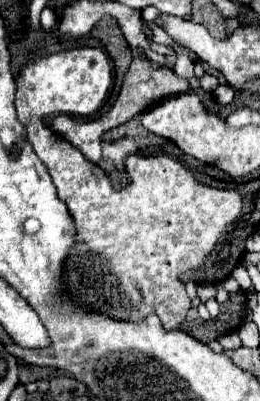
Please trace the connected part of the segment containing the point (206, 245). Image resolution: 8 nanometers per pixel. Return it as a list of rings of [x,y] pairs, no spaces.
[[[79,47],[33,59],[25,65],[19,81],[16,81],[17,117],[27,131],[27,139],[33,145],[37,157],[49,169],[59,199],[69,207],[69,213],[73,215],[79,229],[77,243],[71,249],[65,273],[65,281],[67,285],[71,285],[71,293],[79,297],[79,301],[85,301],[93,309],[99,309],[113,319],[141,321],[145,315],[155,313],[165,329],[177,329],[185,319],[187,311],[191,309],[191,299],[187,297],[185,285],[179,277],[181,273],[195,269],[195,265],[203,265],[207,261],[209,253],[225,233],[227,225],[231,225],[241,215],[241,195],[234,190],[221,190],[197,183],[191,170],[186,170],[177,158],[165,154],[130,155],[125,162],[129,185],[117,191],[113,189],[111,179],[101,167],[87,161],[79,149],[75,149],[69,141],[59,137],[59,133],[43,123],[43,119],[47,119],[47,113],[95,113],[103,106],[112,85],[113,65],[107,53],[101,49]]]

